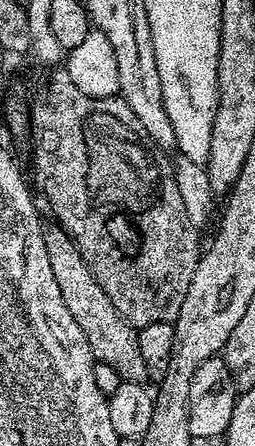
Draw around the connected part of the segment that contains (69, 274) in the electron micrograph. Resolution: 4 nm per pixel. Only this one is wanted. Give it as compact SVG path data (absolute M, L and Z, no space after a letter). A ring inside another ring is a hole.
M46 226L43 233L43 245L47 245L47 257L51 260L51 273L55 273L59 293L63 293L63 305L67 305L71 317L75 317L75 325L83 329L83 337L87 337L94 360L111 365L111 369L115 369L126 383L145 383L149 374L139 349L138 328L132 327L118 313L115 305L111 305L111 297L107 297L107 293L103 293L103 285L95 281L95 273L91 273L89 262L81 254L77 242L61 226L52 226Z

